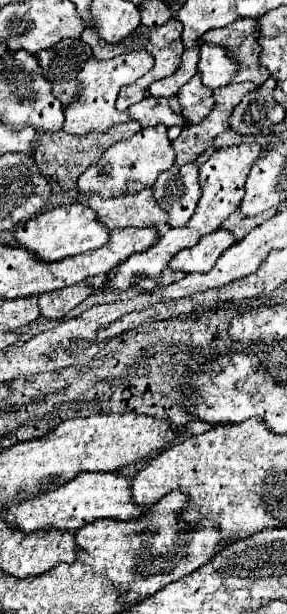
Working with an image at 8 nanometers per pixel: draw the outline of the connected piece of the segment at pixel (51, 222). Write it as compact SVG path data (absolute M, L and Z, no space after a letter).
M80 203L68 205L68 207L62 205L52 211L40 213L16 229L16 241L24 249L34 251L36 257L44 261L60 261L64 257L72 257L78 253L86 253L90 249L98 249L108 243L108 237L110 237L110 229L106 229L104 223L98 221L96 211Z

